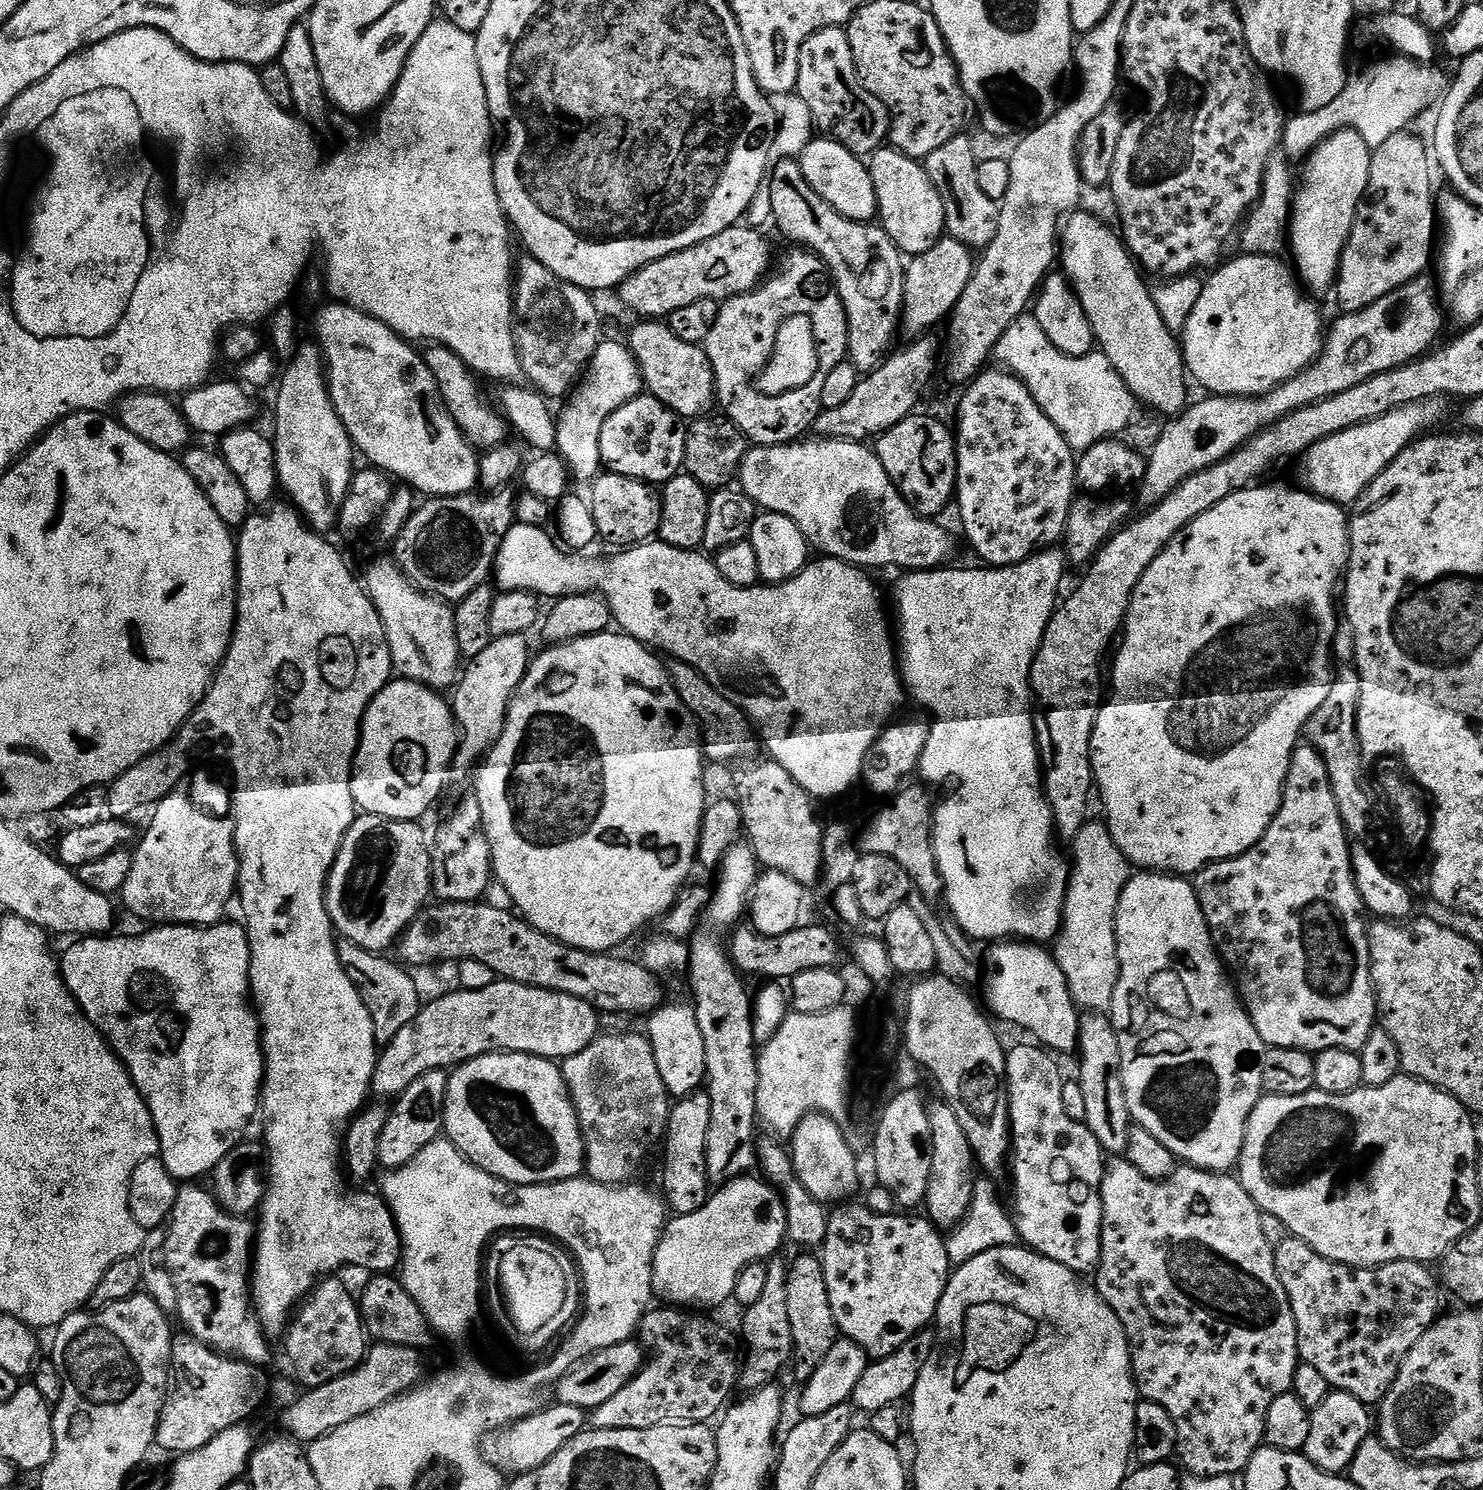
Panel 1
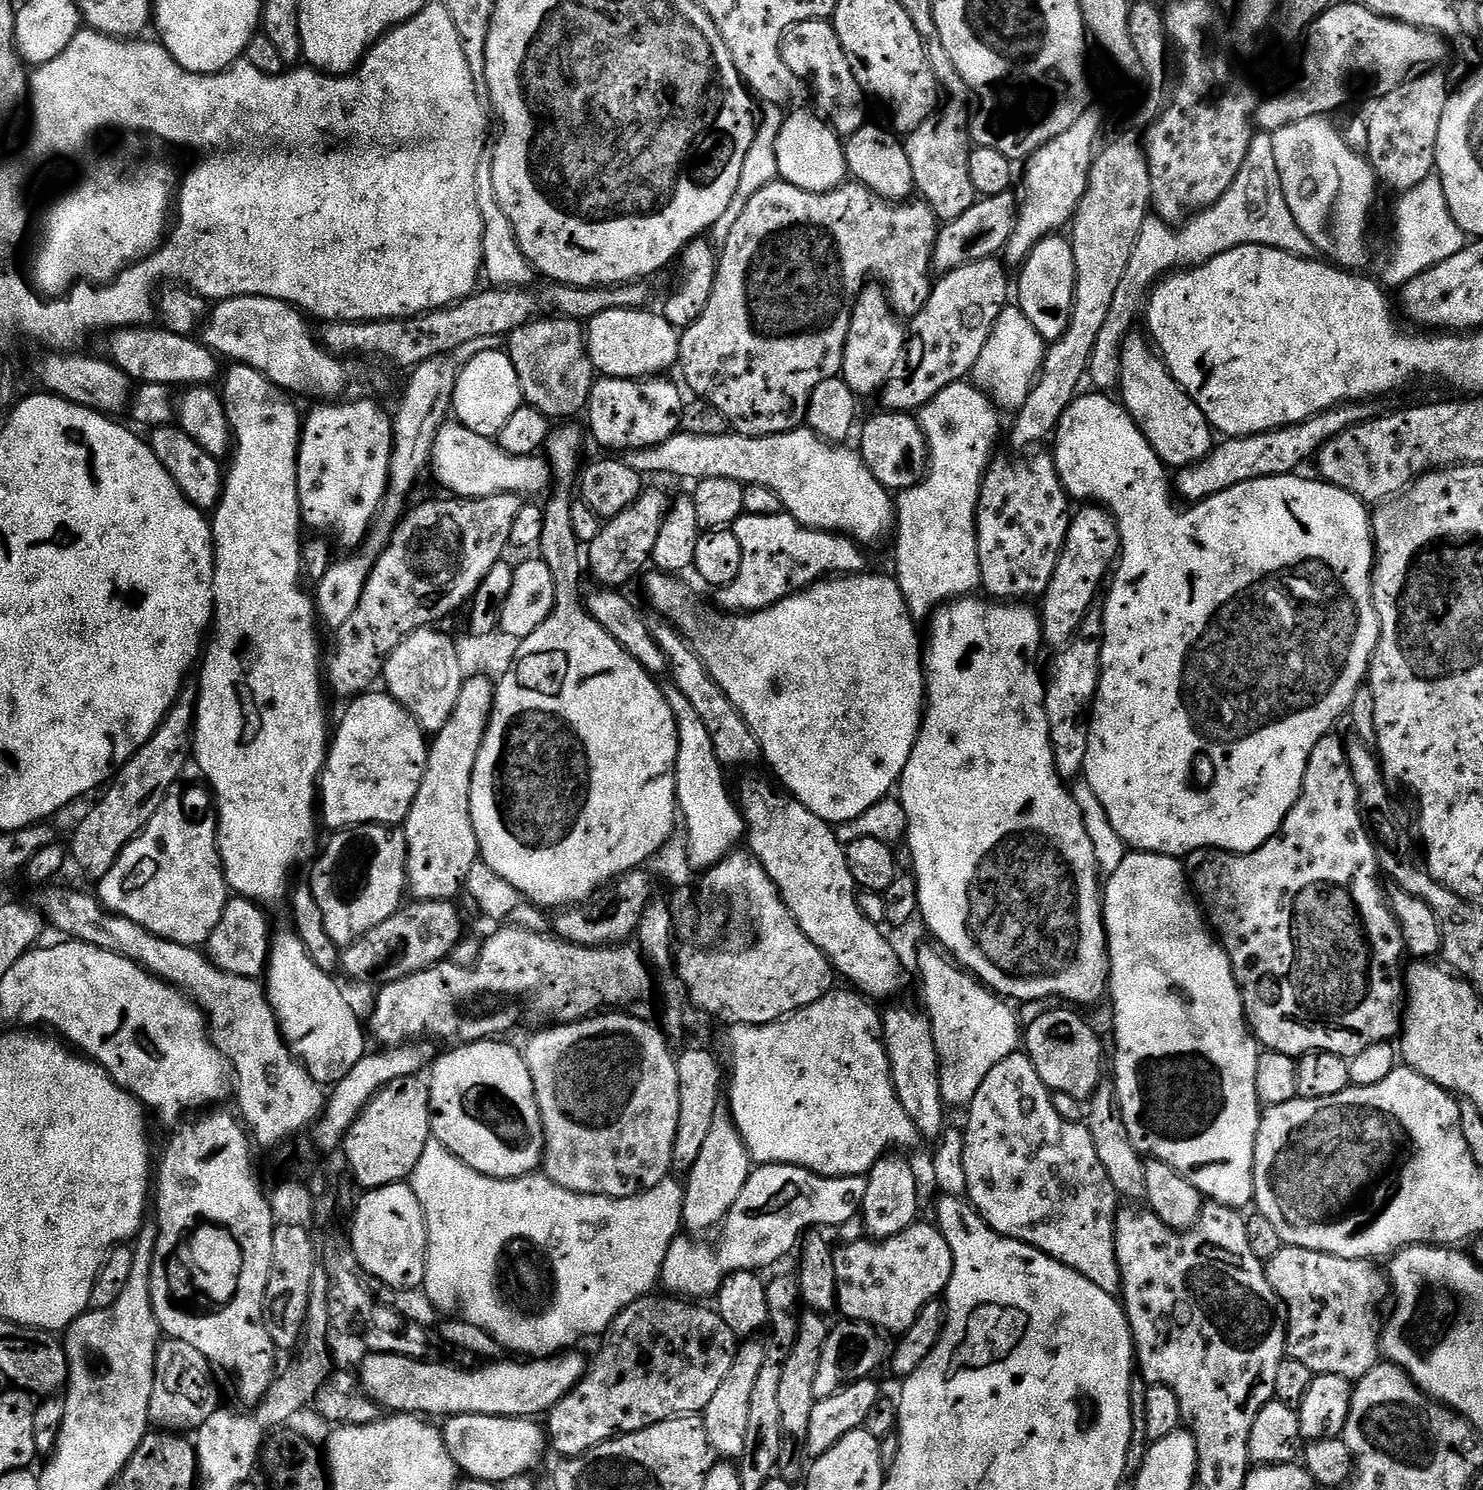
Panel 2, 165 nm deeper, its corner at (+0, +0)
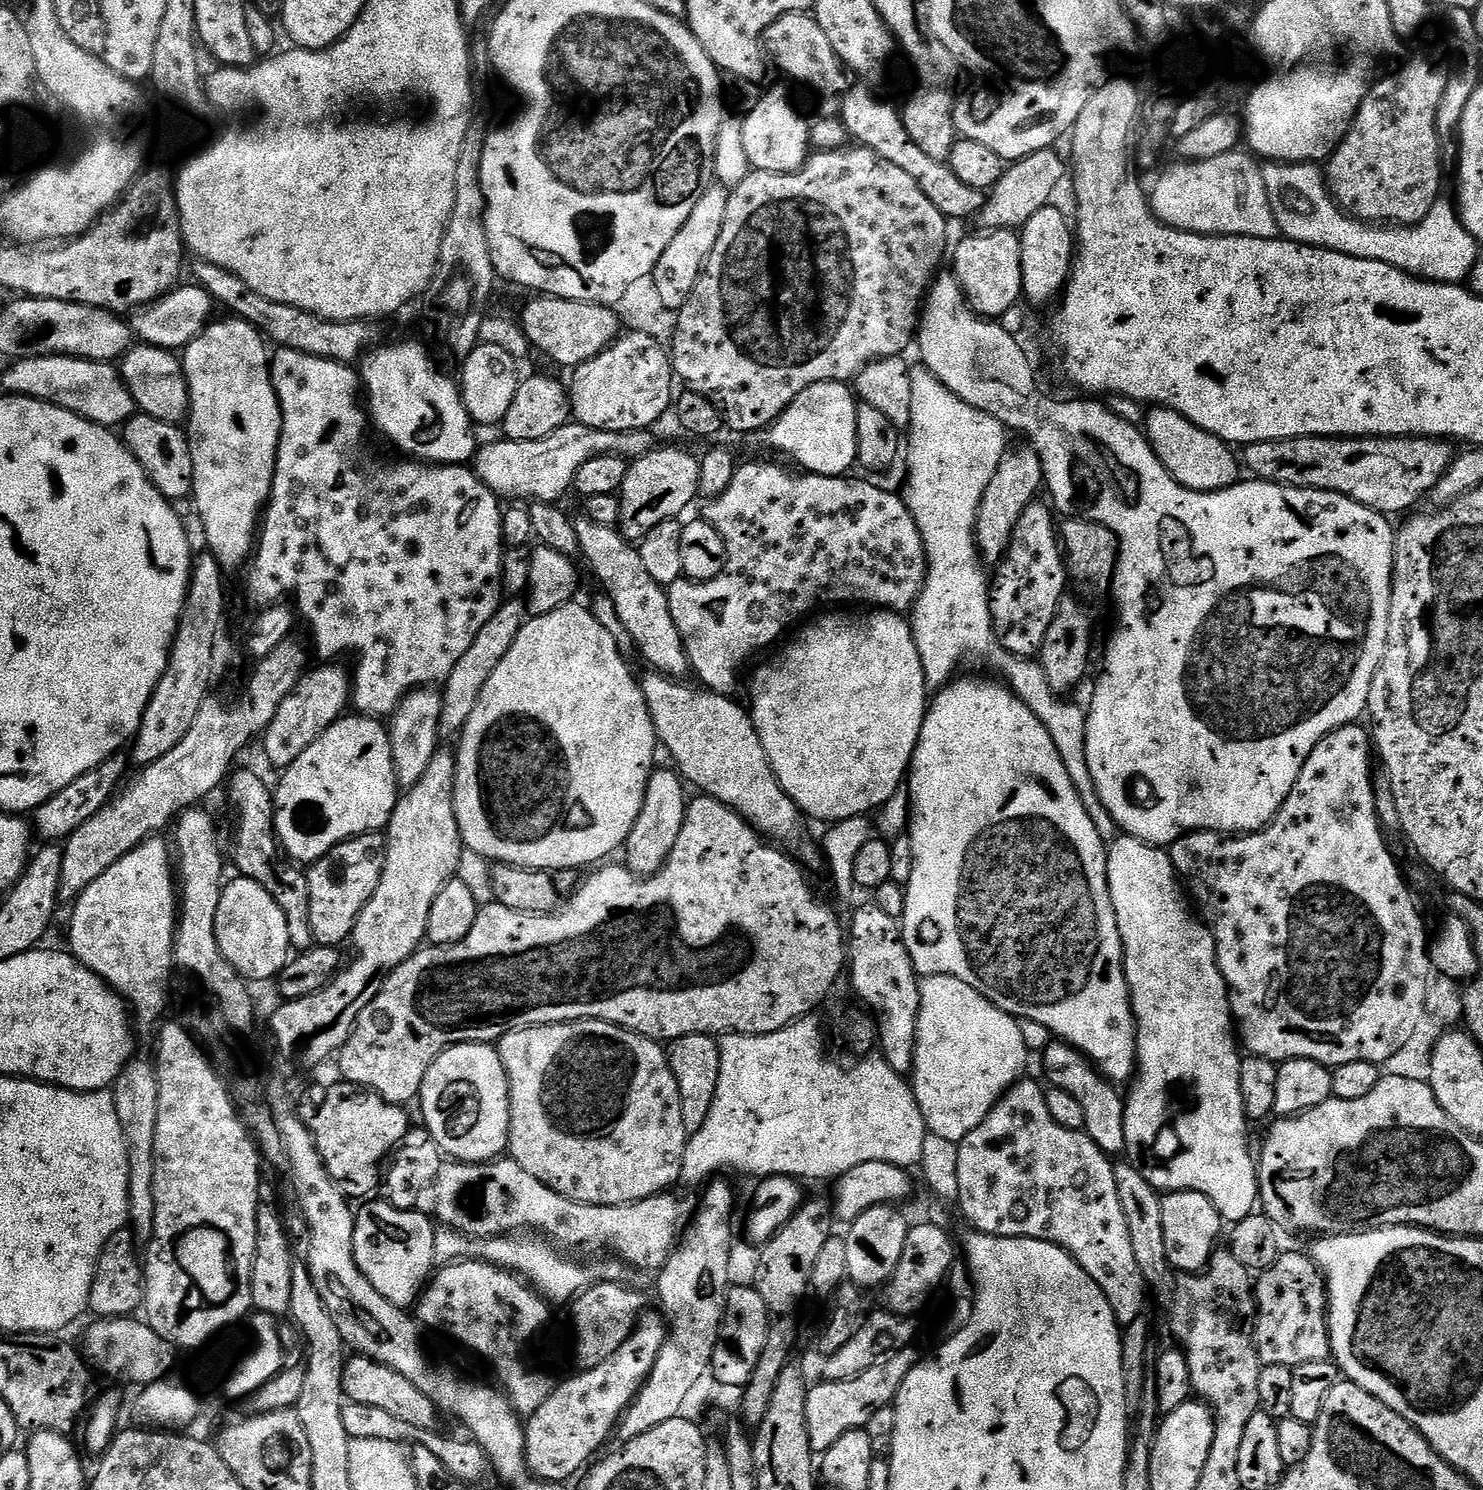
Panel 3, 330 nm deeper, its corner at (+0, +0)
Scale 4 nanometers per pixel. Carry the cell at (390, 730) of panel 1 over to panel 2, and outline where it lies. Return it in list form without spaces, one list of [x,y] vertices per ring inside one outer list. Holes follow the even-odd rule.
[[[369,690],[353,699],[328,745],[328,756],[318,781],[318,812],[322,824],[331,830],[343,830],[358,824],[403,825],[418,794],[428,761],[429,741],[420,724],[387,691]]]

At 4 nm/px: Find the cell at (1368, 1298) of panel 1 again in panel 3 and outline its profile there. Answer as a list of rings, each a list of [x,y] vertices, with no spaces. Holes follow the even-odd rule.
[[[1285,1251],[1274,1262],[1274,1266],[1259,1273],[1254,1291],[1258,1309],[1254,1335],[1261,1365],[1273,1364],[1294,1369],[1306,1362],[1318,1362],[1332,1356],[1332,1339],[1328,1336],[1328,1289],[1311,1255]]]

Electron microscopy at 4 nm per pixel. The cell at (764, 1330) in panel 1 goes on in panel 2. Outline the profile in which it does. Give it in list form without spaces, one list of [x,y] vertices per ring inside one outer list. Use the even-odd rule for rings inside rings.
[[[744,1342],[737,1347],[734,1362],[726,1378],[722,1378],[722,1386],[718,1386],[710,1406],[706,1406],[702,1413],[708,1445],[712,1447],[717,1457],[728,1462],[739,1461],[746,1450],[746,1425],[750,1418],[750,1397],[754,1394],[754,1382],[758,1382],[758,1373],[764,1365],[765,1345],[752,1343],[756,1342]]]

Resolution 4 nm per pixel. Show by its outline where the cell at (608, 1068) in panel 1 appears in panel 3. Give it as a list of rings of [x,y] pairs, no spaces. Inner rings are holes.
[[[574,1020],[571,1024],[534,1024],[530,1028],[513,1028],[505,1032],[498,1041],[500,1061],[508,1075],[508,1093],[510,1094],[510,1130],[508,1131],[507,1155],[526,1170],[534,1174],[538,1182],[550,1186],[558,1194],[574,1202],[593,1204],[594,1206],[622,1206],[659,1196],[667,1192],[679,1181],[682,1174],[682,1162],[686,1154],[689,1132],[686,1122],[682,1122],[682,1102],[678,1094],[678,1082],[670,1070],[667,1051],[649,1036],[632,1032],[610,1022],[601,1020]]]

